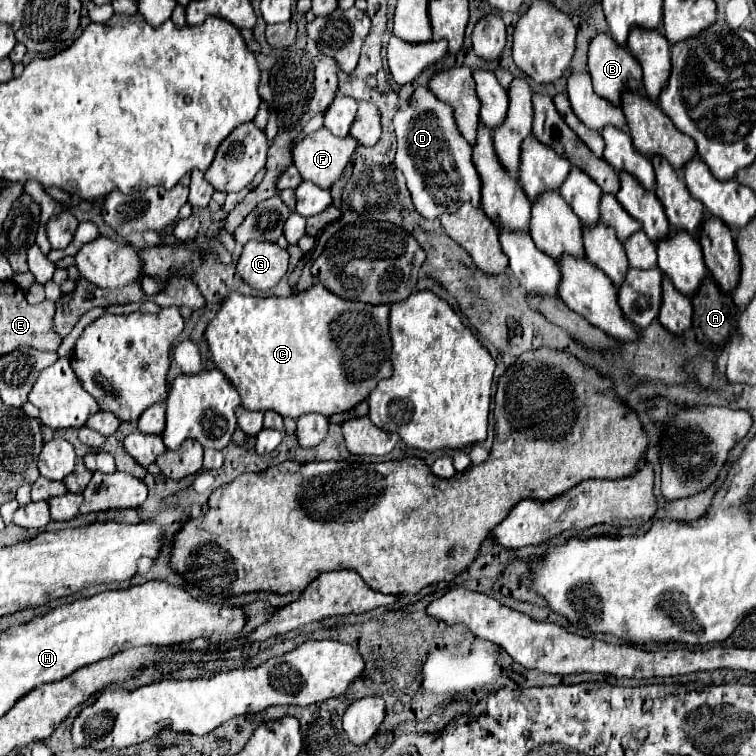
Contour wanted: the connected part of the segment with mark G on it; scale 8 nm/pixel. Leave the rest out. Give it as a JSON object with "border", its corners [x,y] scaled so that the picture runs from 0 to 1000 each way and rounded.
{"border":[[[331,319],[323,324],[315,351],[317,366],[336,382],[360,382],[381,358],[381,332],[365,321]]]}

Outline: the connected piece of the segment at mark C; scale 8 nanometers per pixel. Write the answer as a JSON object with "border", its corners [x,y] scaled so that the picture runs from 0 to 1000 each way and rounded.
{"border":[[[415,377],[399,388],[389,388],[384,393],[328,393],[317,388],[302,390],[286,414],[286,419],[275,427],[270,438],[270,448],[275,454],[275,462],[280,467],[283,485],[294,491],[294,496],[310,509],[310,515],[317,520],[320,538],[328,544],[365,544],[373,552],[399,552],[405,546],[423,546],[429,552],[437,552],[442,546],[455,546],[471,538],[476,530],[481,530],[500,509],[503,501],[519,496],[516,491],[516,446],[513,446],[513,403],[476,403],[468,398],[455,398],[450,393],[442,393],[439,388],[431,388],[426,377]]]}

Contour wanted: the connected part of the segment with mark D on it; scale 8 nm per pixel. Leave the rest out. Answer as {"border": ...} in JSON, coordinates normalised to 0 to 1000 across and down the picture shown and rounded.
{"border":[[[553,115],[540,139],[524,149],[521,168],[526,181],[521,218],[534,229],[548,276],[561,290],[571,292],[587,282],[601,282],[611,269],[635,274],[638,239],[624,213],[624,194],[608,181],[593,139],[577,134],[566,115]]]}

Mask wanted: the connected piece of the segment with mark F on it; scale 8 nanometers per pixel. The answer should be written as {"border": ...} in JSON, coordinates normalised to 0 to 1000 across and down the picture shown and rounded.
{"border":[[[431,168],[402,181],[386,197],[389,221],[402,239],[413,239],[426,250],[437,250],[452,231],[474,187],[466,181],[444,181]]]}

